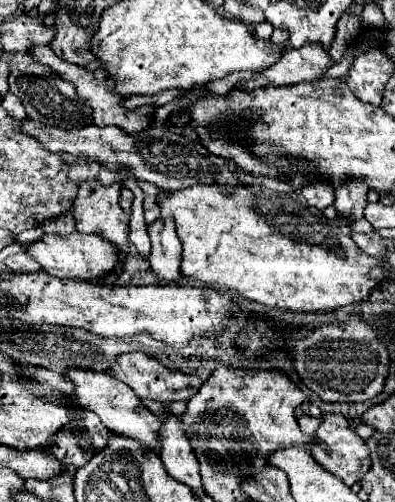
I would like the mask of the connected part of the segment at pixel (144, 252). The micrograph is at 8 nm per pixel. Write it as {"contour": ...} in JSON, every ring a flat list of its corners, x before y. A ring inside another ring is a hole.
{"contour":[[124,176,124,185,134,194,134,201,130,213,129,240,136,247,139,254,147,258,151,251,151,241,144,220,144,193,135,178]]}

